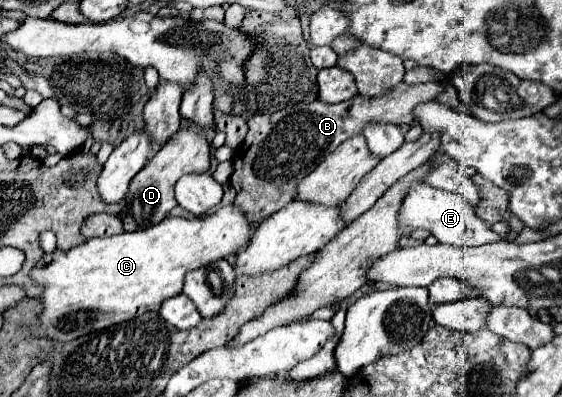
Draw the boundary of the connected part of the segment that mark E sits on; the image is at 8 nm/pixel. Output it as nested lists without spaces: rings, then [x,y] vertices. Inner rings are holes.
[[[413,183],[409,185],[409,191],[405,191],[405,197],[401,201],[401,209],[397,215],[401,233],[409,237],[417,229],[427,229],[433,237],[437,237],[439,243],[449,245],[465,245],[465,247],[477,247],[485,243],[493,243],[501,239],[497,233],[493,233],[473,211],[473,207],[459,195],[435,189],[427,183]]]

